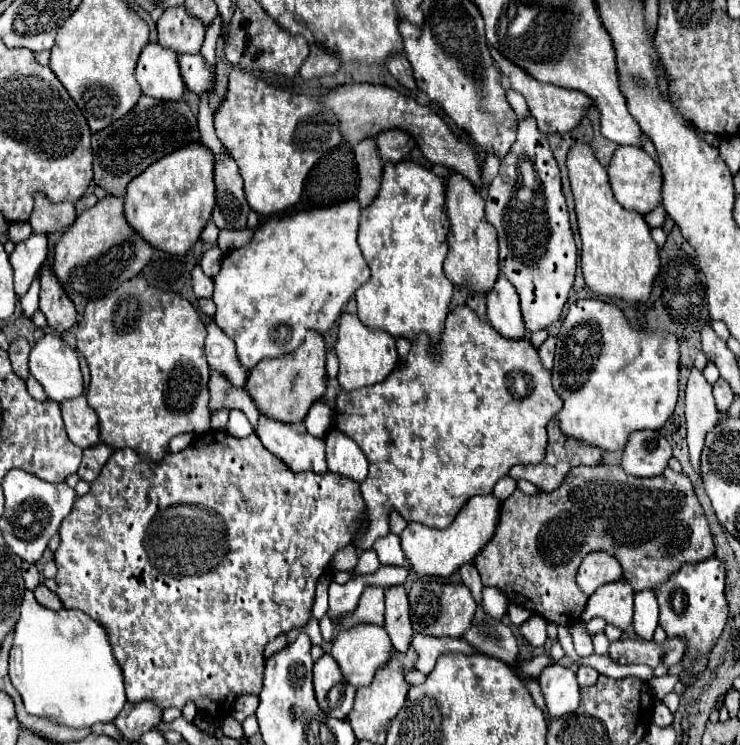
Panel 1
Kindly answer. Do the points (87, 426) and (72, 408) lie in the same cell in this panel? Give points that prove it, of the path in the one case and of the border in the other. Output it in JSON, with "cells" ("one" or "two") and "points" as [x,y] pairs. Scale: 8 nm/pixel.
{"cells":"one","points":[[88,420]]}

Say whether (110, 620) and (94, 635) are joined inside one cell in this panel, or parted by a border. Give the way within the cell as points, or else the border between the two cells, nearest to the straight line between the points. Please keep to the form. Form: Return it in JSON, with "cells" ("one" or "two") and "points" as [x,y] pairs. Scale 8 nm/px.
{"cells":"two","points":[[64,607],[85,612],[87,616],[99,622],[107,631],[111,646],[113,647],[113,654],[123,669],[128,703]]}

